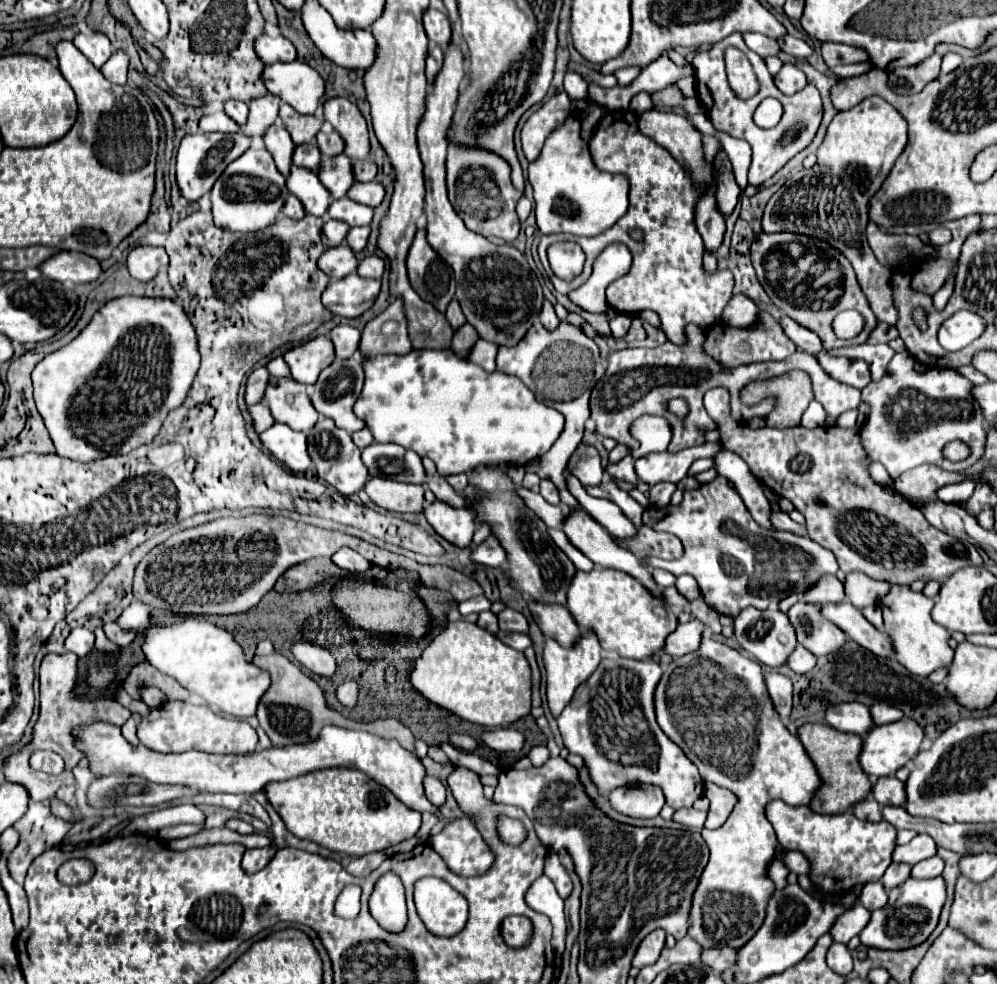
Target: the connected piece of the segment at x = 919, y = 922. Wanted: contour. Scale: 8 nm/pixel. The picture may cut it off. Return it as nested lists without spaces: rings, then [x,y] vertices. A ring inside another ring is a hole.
[[[941,877],[909,879],[907,883],[891,889],[889,901],[885,907],[871,913],[871,921],[859,935],[861,943],[865,947],[877,947],[877,949],[889,949],[889,951],[919,945],[937,927],[943,903],[945,903],[945,881]]]

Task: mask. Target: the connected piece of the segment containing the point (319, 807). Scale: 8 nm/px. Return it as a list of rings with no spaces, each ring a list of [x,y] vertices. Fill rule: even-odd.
[[[319,769],[263,787],[285,827],[299,839],[315,841],[337,853],[361,857],[413,837],[421,815],[405,807],[391,791],[371,781],[359,769]]]

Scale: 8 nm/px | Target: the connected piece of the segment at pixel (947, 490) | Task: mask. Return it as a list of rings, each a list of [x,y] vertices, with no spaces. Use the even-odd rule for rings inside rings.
[[[961,481],[955,485],[945,485],[943,489],[937,491],[937,497],[945,503],[963,503],[973,495],[973,491],[975,491],[973,481]]]

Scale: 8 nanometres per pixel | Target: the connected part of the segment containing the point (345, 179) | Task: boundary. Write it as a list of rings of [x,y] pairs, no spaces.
[[[337,155],[337,157],[321,157],[317,175],[321,183],[329,189],[333,199],[345,197],[347,189],[353,185],[353,171],[351,171],[351,161],[347,155]]]

